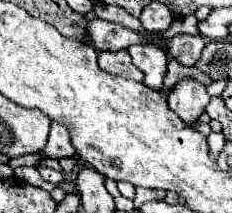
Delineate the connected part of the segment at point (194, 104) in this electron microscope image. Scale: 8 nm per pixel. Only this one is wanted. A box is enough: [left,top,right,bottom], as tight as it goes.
[167,80,209,126]

